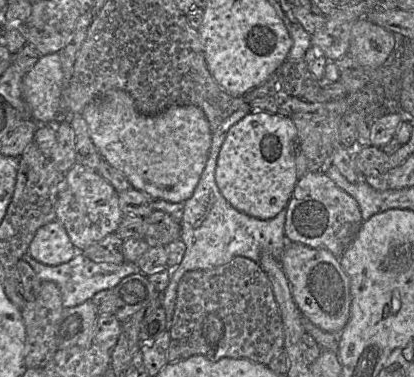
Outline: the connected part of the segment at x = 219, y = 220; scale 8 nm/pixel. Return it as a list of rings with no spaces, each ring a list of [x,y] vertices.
[[[249,104],[242,105],[227,117],[212,133],[211,146],[205,167],[193,194],[183,202],[183,213],[179,223],[179,239],[185,245],[183,258],[178,266],[172,268],[169,283],[160,294],[160,307],[165,311],[165,330],[172,325],[176,291],[183,274],[191,270],[213,269],[229,262],[234,257],[244,257],[258,264],[261,254],[270,254],[280,262],[283,250],[292,242],[284,236],[286,209],[274,218],[260,220],[235,210],[221,195],[215,182],[215,167],[221,145],[229,128],[251,112]]]

